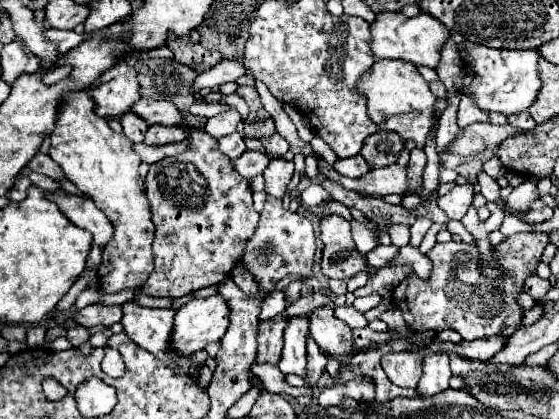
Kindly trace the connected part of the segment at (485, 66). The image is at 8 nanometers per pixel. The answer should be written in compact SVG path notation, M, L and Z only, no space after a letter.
M464 42L458 46L460 52L460 60L464 64L464 86L462 86L462 94L468 94L474 98L474 104L480 110L486 112L500 112L504 116L510 114L518 114L518 112L526 112L532 102L538 96L540 90L540 78L538 78L538 52L534 50L496 50L496 48L488 48L484 44L474 44L474 42Z

